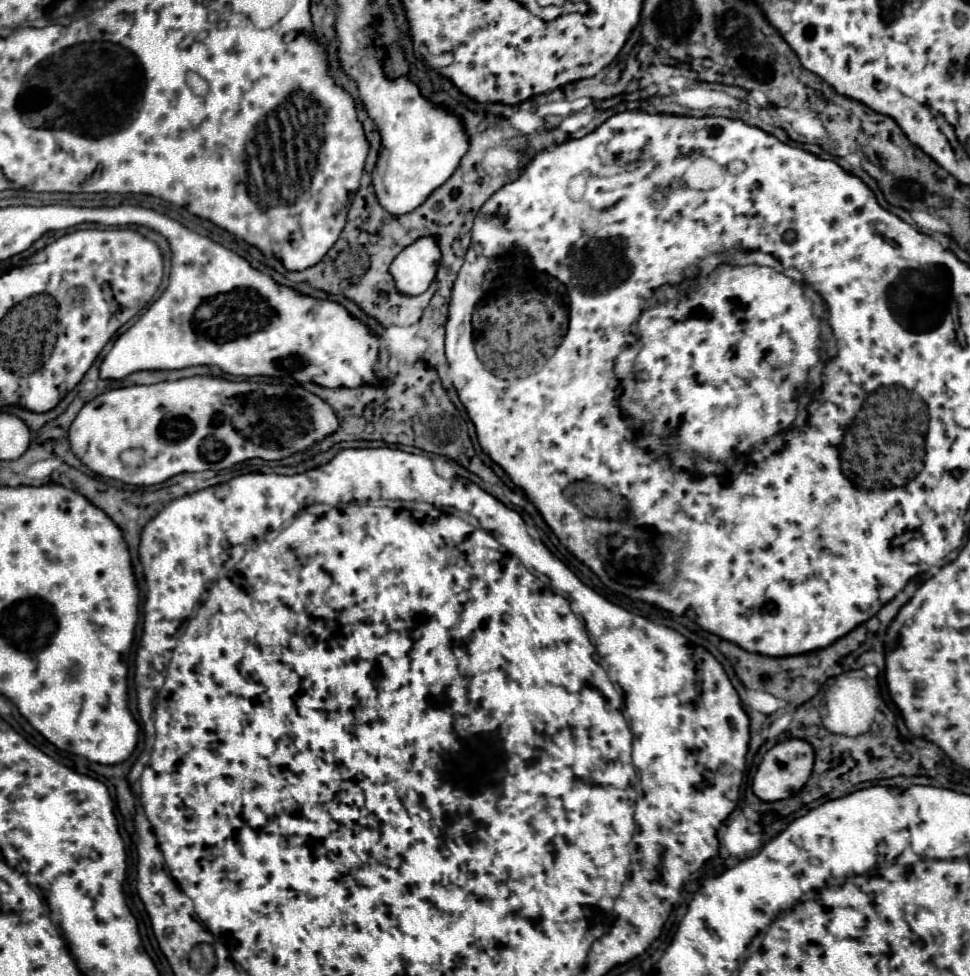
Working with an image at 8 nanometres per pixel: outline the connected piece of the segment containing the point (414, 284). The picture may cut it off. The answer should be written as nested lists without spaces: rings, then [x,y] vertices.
[[[421,237],[405,247],[391,263],[389,271],[397,283],[397,289],[405,295],[423,293],[437,275],[441,261],[441,249],[435,237]]]

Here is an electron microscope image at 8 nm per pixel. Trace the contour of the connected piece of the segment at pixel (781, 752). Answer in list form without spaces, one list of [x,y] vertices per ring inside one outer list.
[[[801,739],[781,741],[765,753],[765,757],[757,769],[757,775],[753,779],[753,793],[765,803],[787,799],[787,797],[795,795],[807,783],[811,769],[813,769],[813,751],[807,741],[801,741]]]

